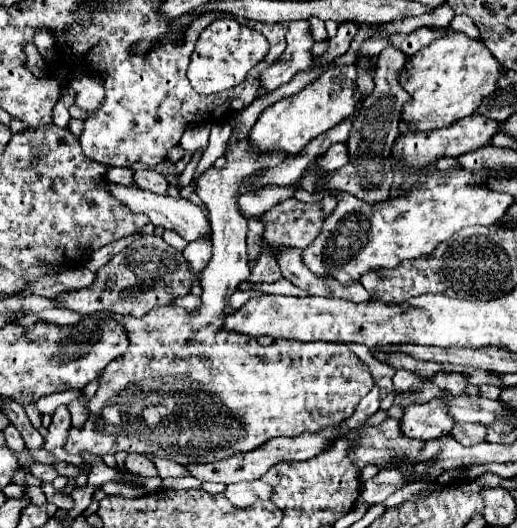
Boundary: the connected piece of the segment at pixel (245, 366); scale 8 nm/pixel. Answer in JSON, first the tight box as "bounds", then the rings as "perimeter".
{"bounds":[66,141,374,465],"perimeter":[[[244,141],[234,147],[232,151],[226,153],[226,167],[224,169],[216,169],[216,167],[210,167],[206,169],[204,173],[200,173],[198,177],[194,177],[194,193],[200,197],[200,201],[208,207],[208,217],[210,217],[210,225],[212,225],[212,259],[210,263],[206,265],[206,269],[202,271],[202,305],[200,309],[196,311],[186,311],[186,309],[172,309],[170,305],[166,309],[152,309],[150,313],[146,313],[144,317],[130,317],[130,315],[116,315],[116,313],[108,313],[108,311],[98,311],[98,313],[92,313],[88,317],[92,317],[94,321],[102,321],[102,319],[108,319],[110,315],[114,317],[114,321],[118,321],[126,333],[128,333],[128,341],[130,341],[130,347],[128,351],[114,359],[112,363],[108,363],[108,367],[104,369],[102,377],[100,377],[100,387],[96,391],[96,395],[92,397],[90,401],[90,417],[88,421],[84,423],[82,429],[72,429],[70,435],[68,435],[68,441],[66,441],[66,451],[68,453],[82,453],[82,451],[90,451],[90,453],[96,453],[96,455],[114,455],[116,451],[126,451],[126,453],[152,453],[156,457],[164,457],[164,459],[172,459],[176,463],[182,463],[182,465],[190,465],[190,463],[210,463],[210,461],[220,461],[224,459],[226,455],[234,455],[234,453],[246,453],[250,449],[256,449],[258,445],[266,443],[270,437],[292,437],[294,433],[304,433],[304,431],[318,431],[318,429],[324,429],[326,425],[334,425],[334,421],[344,421],[346,417],[350,417],[356,409],[356,405],[360,403],[360,399],[372,389],[374,385],[374,377],[372,373],[368,371],[368,365],[362,363],[350,349],[348,345],[344,343],[322,343],[322,341],[316,341],[316,343],[302,343],[302,341],[274,341],[272,345],[268,347],[260,347],[256,343],[254,337],[242,337],[240,333],[226,333],[222,331],[222,317],[226,315],[224,313],[224,307],[226,307],[226,299],[236,291],[238,283],[240,281],[246,281],[250,277],[250,267],[248,267],[248,251],[246,251],[246,233],[248,233],[248,219],[242,217],[242,211],[238,207],[238,189],[244,181],[246,175],[254,173],[256,169],[264,169],[264,167],[276,167],[284,157],[282,153],[274,153],[274,157],[266,157],[266,153],[260,153],[258,159],[256,159],[256,151],[254,149],[248,149],[248,145],[244,145]]]}

